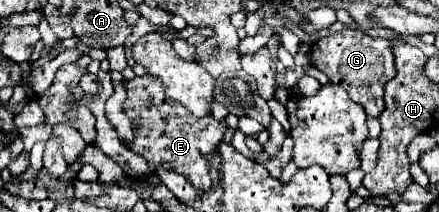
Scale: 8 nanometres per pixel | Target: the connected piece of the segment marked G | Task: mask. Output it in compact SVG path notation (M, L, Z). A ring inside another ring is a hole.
M342 29L338 33L332 33L328 37L318 39L310 49L310 61L316 69L328 75L332 83L342 85L348 95L364 107L368 117L378 117L384 109L384 85L392 79L396 73L394 59L388 47L386 39L370 37L360 29Z

